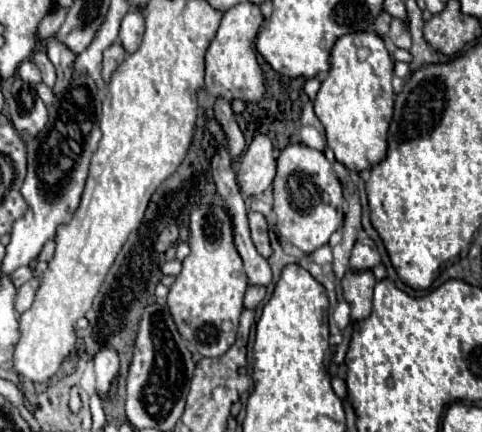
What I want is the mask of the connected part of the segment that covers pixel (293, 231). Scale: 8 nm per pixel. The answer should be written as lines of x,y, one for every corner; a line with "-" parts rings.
287,145
277,159
273,195
279,235
305,255
327,245
331,235
343,227
343,189
321,151
305,145

